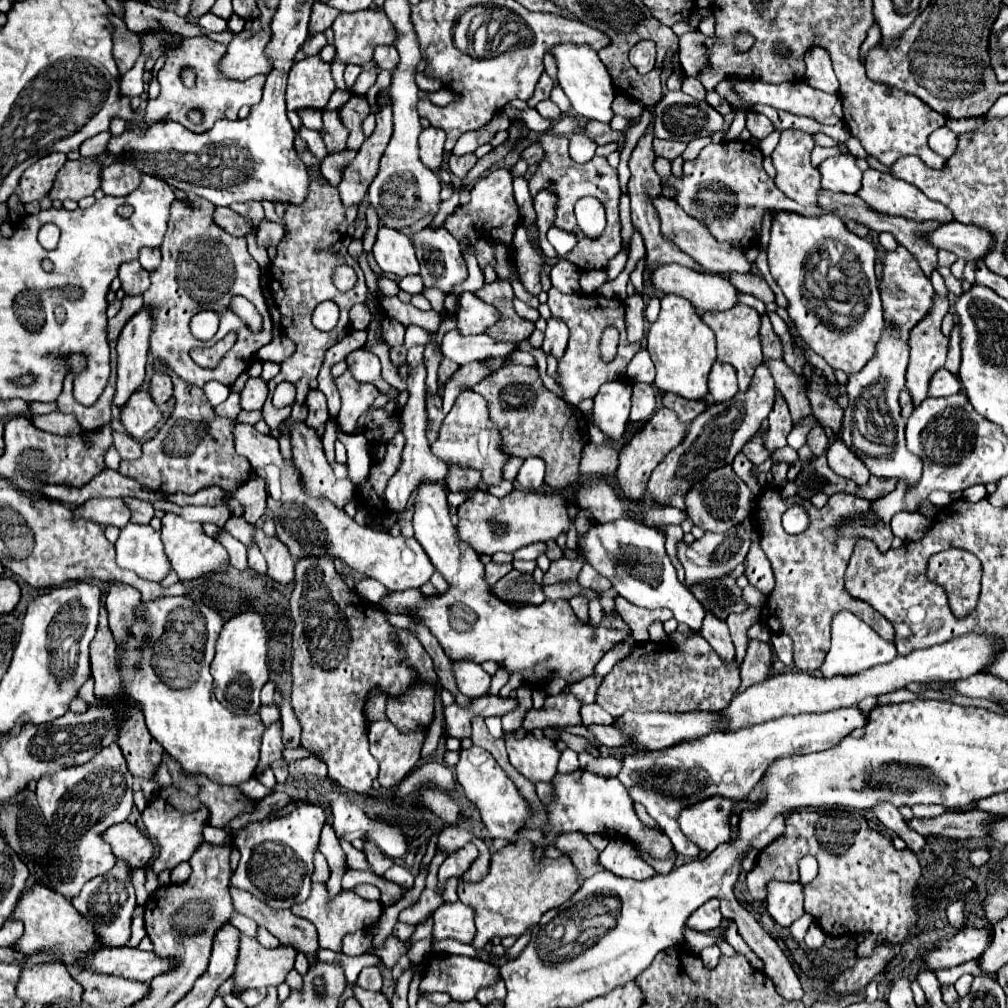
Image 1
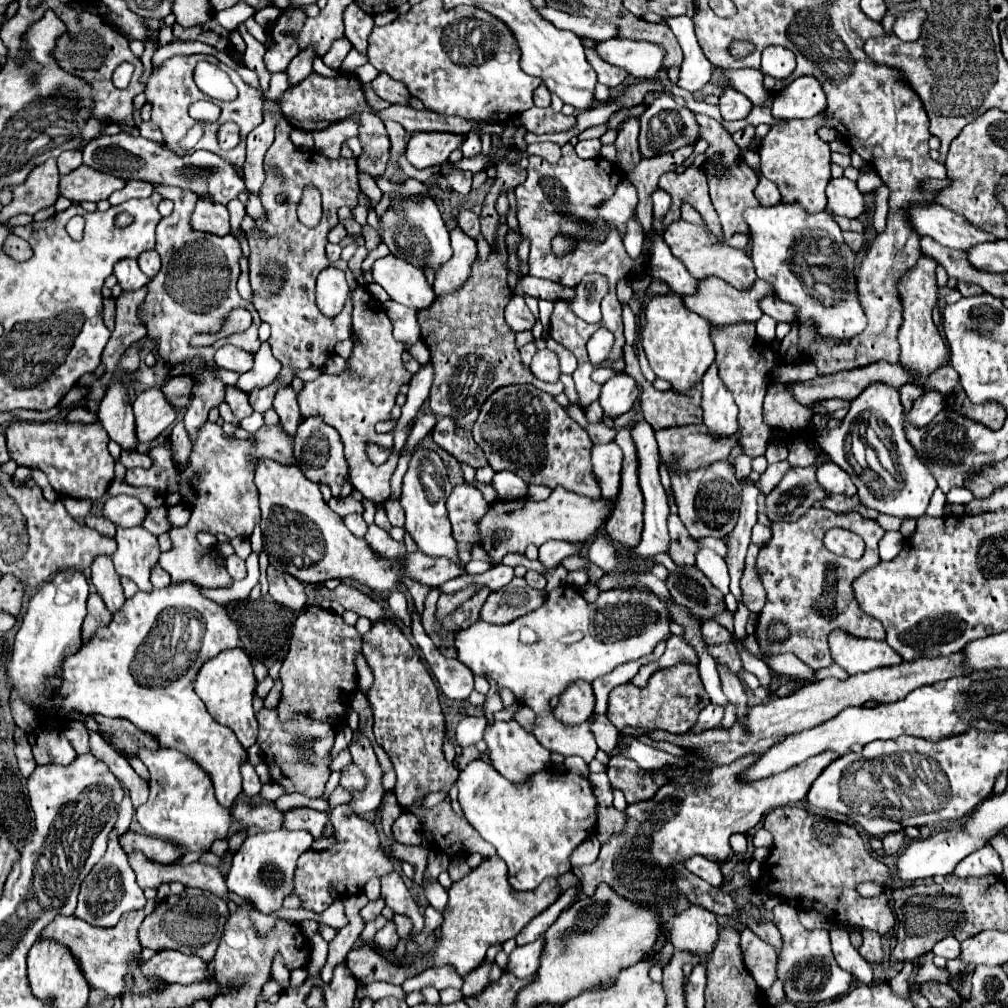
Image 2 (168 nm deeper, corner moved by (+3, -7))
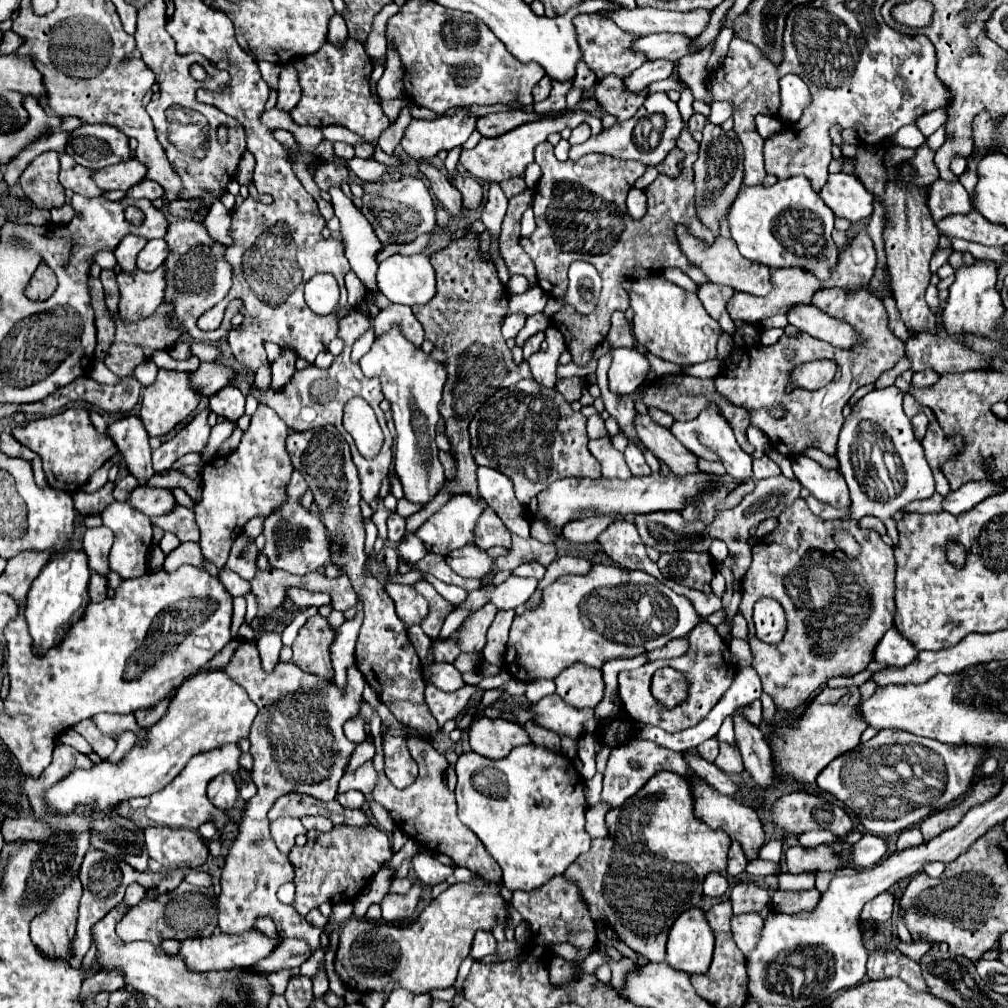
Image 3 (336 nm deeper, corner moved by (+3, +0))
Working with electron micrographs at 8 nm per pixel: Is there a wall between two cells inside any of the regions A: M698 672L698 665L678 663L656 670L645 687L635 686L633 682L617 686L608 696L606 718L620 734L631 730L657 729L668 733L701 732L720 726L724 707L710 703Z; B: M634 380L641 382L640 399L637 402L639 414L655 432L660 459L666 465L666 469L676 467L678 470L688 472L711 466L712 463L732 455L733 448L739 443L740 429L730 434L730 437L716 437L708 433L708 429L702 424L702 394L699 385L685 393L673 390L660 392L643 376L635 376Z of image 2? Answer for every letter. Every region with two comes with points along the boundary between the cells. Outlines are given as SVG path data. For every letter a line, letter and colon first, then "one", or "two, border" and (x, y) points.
A: two, border (709, 702), (698, 714), (692, 730)
B: two, border (701, 423), (675, 425), (658, 429), (655, 432)

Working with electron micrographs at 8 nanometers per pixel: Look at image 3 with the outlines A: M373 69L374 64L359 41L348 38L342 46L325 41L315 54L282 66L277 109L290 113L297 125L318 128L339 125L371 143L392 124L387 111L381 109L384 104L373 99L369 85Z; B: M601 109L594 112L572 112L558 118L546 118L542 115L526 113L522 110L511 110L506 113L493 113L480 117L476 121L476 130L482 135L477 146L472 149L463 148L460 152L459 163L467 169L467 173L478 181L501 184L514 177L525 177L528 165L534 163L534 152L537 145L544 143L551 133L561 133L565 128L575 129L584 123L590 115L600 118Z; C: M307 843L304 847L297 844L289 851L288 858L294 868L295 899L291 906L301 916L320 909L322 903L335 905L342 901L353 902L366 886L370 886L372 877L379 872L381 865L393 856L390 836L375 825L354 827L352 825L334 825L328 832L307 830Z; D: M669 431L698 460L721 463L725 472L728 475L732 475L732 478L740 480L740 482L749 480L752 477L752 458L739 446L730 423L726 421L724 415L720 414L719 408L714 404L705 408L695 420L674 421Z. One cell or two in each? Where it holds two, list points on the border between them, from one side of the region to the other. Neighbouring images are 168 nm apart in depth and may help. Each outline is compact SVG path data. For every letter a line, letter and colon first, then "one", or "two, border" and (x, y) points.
A: two, border (294, 62), (293, 65), (300, 87), (300, 96), (290, 112)
B: two, border (542, 117), (530, 122), (524, 122), (502, 134), (482, 137)
C: one
D: one

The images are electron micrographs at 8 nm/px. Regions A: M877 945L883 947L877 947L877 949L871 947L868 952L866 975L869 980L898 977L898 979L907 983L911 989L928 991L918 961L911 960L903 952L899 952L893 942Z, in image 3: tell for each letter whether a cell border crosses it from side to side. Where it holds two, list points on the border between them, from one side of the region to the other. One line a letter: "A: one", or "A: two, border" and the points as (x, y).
A: one

